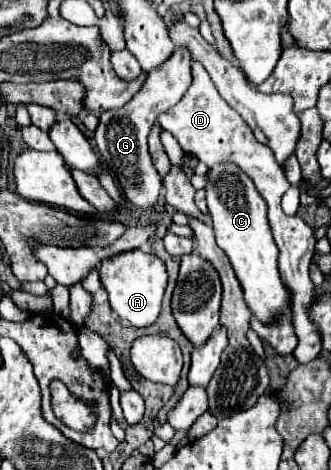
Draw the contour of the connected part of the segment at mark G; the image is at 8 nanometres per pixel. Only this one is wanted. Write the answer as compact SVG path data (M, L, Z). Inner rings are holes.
M177 47L173 55L163 65L159 65L159 69L153 69L149 73L141 93L137 93L123 107L109 109L99 117L95 141L99 147L101 159L105 161L107 169L117 175L125 197L137 207L153 207L163 189L161 175L153 169L151 155L147 151L149 129L153 127L159 113L171 109L185 95L185 91L189 89L189 83L191 83L191 53L187 47Z

